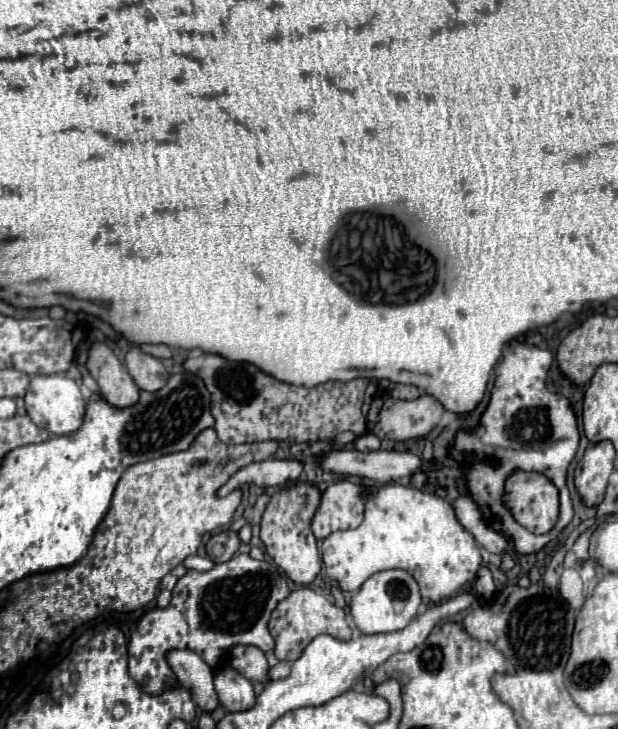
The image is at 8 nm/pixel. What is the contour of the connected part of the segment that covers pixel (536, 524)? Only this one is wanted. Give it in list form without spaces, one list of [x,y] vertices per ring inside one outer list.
[[[515,469],[505,479],[503,501],[505,501],[505,507],[511,511],[513,519],[519,525],[523,525],[525,529],[529,529],[531,533],[537,533],[537,535],[547,533],[557,523],[557,517],[559,517],[559,493],[557,493],[557,487],[543,473]]]

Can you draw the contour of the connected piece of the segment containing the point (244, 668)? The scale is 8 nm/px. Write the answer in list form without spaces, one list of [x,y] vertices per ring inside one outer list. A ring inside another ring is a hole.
[[[233,647],[231,649],[231,667],[235,667],[243,677],[251,683],[267,683],[269,681],[269,665],[265,653],[257,647]]]

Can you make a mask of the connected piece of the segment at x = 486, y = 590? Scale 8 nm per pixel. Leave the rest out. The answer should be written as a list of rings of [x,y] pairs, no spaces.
[[[485,567],[479,569],[479,577],[477,577],[477,583],[475,583],[475,591],[477,591],[477,597],[481,601],[489,601],[491,595],[495,593],[495,585],[493,585],[493,577],[491,577],[489,569],[485,569]]]

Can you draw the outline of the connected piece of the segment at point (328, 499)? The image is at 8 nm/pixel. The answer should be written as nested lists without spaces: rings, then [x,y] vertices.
[[[347,479],[329,485],[313,515],[311,529],[317,541],[323,541],[329,533],[339,529],[355,529],[363,521],[363,485],[355,485]]]

